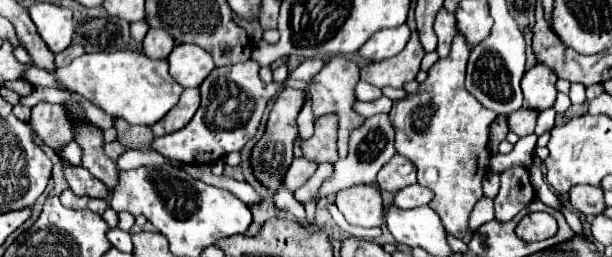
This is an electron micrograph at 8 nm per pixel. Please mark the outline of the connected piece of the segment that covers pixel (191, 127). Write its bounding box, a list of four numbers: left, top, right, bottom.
[148,61,309,165]

